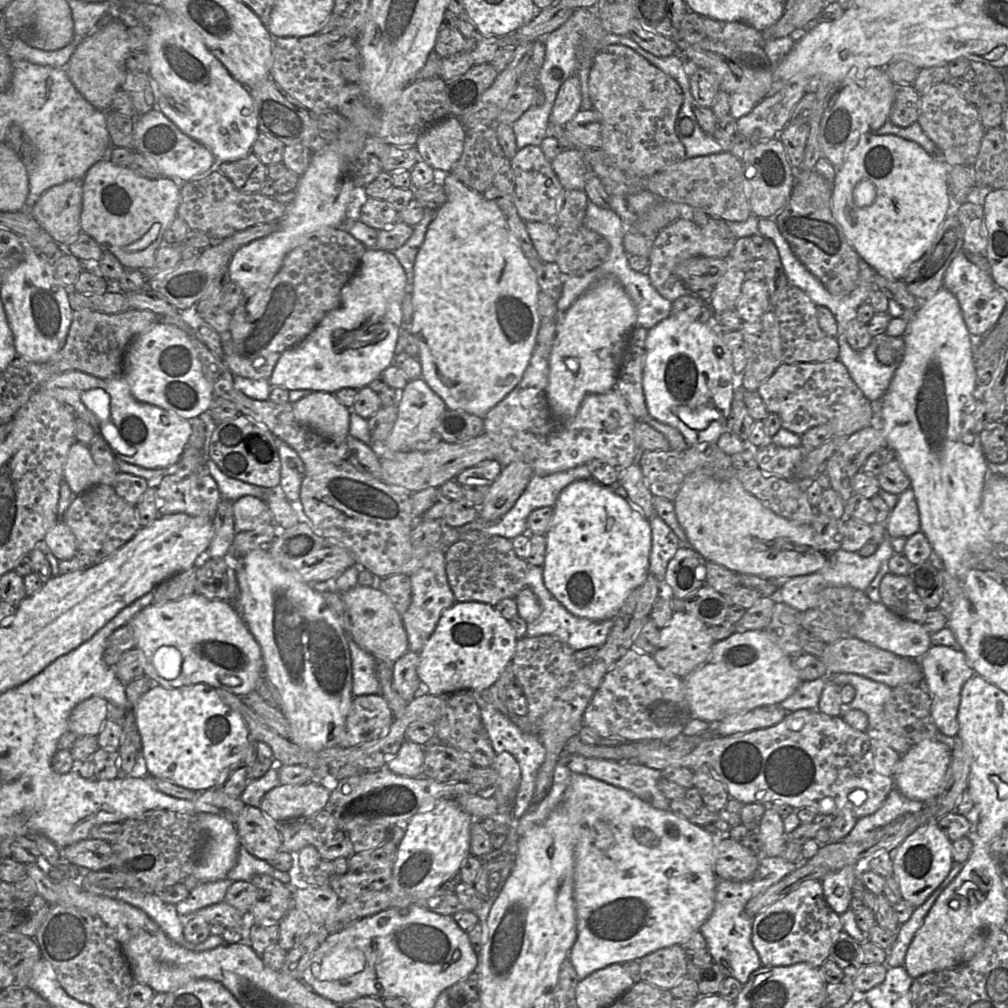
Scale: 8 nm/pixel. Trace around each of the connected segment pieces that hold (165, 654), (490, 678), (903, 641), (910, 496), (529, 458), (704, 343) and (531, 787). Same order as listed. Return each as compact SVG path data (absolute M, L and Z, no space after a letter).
M193 593L161 605L150 604L127 624L133 630L135 647L143 654L144 675L153 683L164 688L178 688L203 683L237 696L244 696L255 690L257 681L264 672L261 648L230 602L208 599Z
M455 602L443 611L437 626L419 652L417 674L426 693L444 696L463 690L482 691L495 684L515 654L517 637L510 622L491 605L481 602Z
M872 602L866 607L855 626L854 637L900 657L915 660L920 660L932 646L931 634L924 628L923 624L898 616L882 602Z
M881 488L879 495L892 512L886 524L875 523L870 525L872 528L872 540L870 542L880 545L885 539L885 529L888 530L891 538L909 538L921 531L918 504L912 488L907 489L900 496Z
M559 312L552 316L541 318L541 325L537 336L536 348L532 354L529 365L520 383L494 408L488 411L484 419L484 433L497 445L496 460L503 466L515 461L529 464L535 475L547 476L557 472L567 471L591 460L600 460L621 470L638 463L641 453L635 437L634 427L637 419L631 413L626 401L617 389L606 393L589 394L585 397L576 415L567 420L557 420L549 408L547 401L547 385L549 376L550 353L553 340L559 323Z
M673 315L648 330L643 390L649 415L679 430L689 446L716 444L722 434L731 431L732 401L739 376L734 372L732 354L722 340L722 333L724 332L719 332L712 323L684 321Z
M494 708L481 709L481 720L487 730L492 747L496 754L511 753L517 760L521 770L521 781L513 807L514 820L522 817L533 803L536 778L546 757L546 749L538 735L522 731L508 716Z

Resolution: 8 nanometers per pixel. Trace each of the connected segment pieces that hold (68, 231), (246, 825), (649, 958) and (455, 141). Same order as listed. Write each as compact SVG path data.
M74 179L47 189L28 210L59 245L68 249L82 232L82 207L83 183Z
M244 806L235 823L240 845L258 859L273 859L282 848L278 824L269 819L259 807Z
M680 945L658 949L638 961L640 979L658 988L670 990L687 976L689 957Z
M447 116L422 131L415 147L421 160L434 170L450 172L463 152L465 134L459 118Z

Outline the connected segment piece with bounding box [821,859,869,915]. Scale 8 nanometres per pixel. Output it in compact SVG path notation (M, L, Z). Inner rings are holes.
M863 859L856 865L848 865L829 873L821 879L825 900L838 915L850 908L852 884L857 876L861 876L868 868L867 860Z

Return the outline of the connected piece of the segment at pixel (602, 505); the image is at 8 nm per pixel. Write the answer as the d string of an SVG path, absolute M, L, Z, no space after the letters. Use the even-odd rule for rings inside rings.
M593 477L569 484L561 491L553 507L554 514L545 535L544 585L571 614L591 620L614 620L629 594L650 573L652 529L649 519L630 501Z

